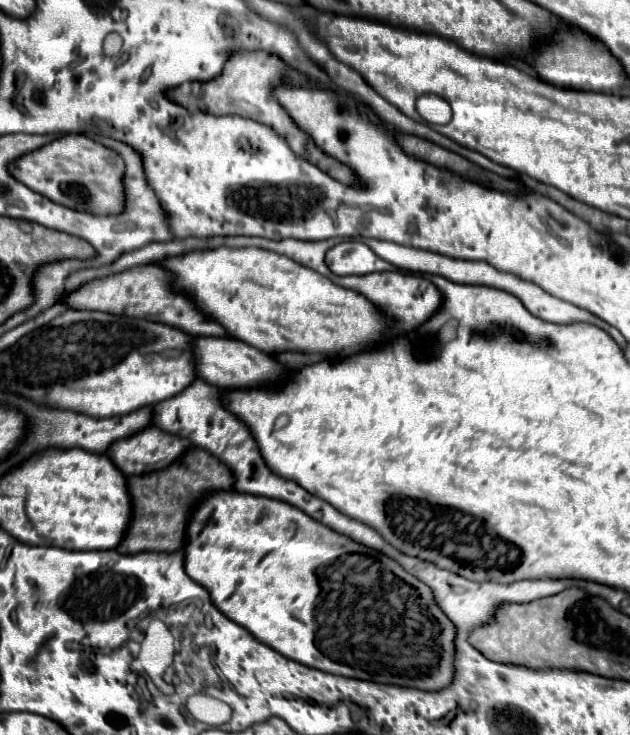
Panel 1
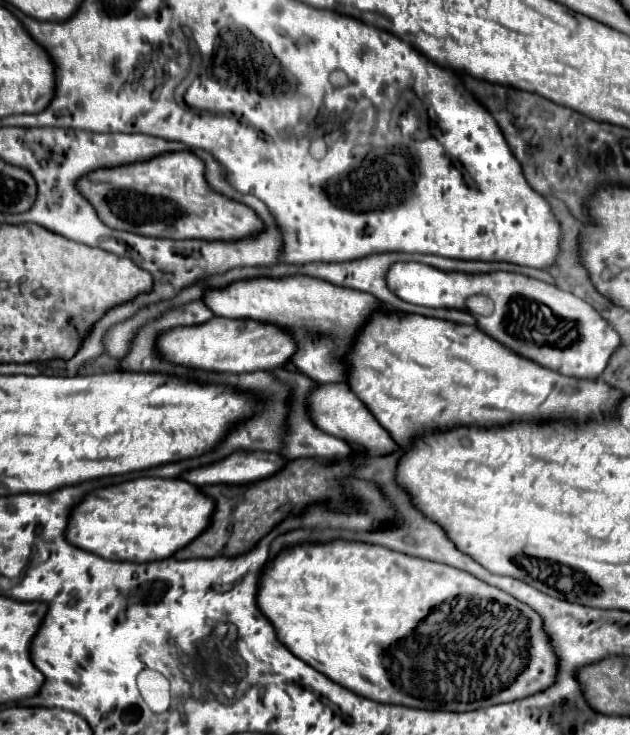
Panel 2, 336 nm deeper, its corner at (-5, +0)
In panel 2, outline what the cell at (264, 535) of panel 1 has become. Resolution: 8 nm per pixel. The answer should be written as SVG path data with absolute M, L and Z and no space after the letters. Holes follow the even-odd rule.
M335 540L335 542L329 542L329 544L303 544L303 546L299 546L299 548L289 548L289 550L283 550L283 552L277 556L277 560L273 560L271 564L267 564L267 568L265 568L263 576L261 576L261 586L259 586L259 596L257 596L257 602L259 602L259 608L261 608L261 610L265 610L265 616L273 622L273 626L275 626L275 630L277 630L277 638L279 638L285 646L289 646L289 650L291 650L297 658L301 658L303 662L307 662L309 666L313 666L315 670L319 670L321 674L325 674L327 678L331 678L333 682L337 682L337 684L341 684L341 686L345 686L345 688L353 690L355 694L361 694L363 698L373 698L375 702L385 702L385 704L403 704L403 706L409 706L409 708L425 708L425 710L469 712L469 710L487 708L487 706L493 706L493 704L503 704L503 702L521 700L521 698L527 698L527 696L531 696L531 694L543 692L543 690L547 690L551 684L555 684L555 678L557 678L557 672L559 672L559 658L557 658L557 654L555 654L555 650L553 650L553 646L551 646L551 640L549 640L549 636L547 636L547 632L545 632L545 628L543 628L543 618L541 618L541 616L539 616L533 608L529 608L527 604L519 602L519 600L517 600L517 598L513 598L511 594L503 592L501 588L495 588L495 586L491 586L491 584L481 582L479 578L471 576L469 572L463 572L463 570L451 568L451 566L445 566L445 564L429 562L429 560L423 560L423 558L405 556L405 554L401 554L401 552L387 550L385 546L373 546L373 544L361 544L361 542L343 542L343 540ZM421 582L423 582L423 584L421 584ZM445 598L457 598L457 600L453 600L453 602L449 602L449 604L443 604L443 606L441 606L441 602L445 602ZM433 606L441 606L441 608L429 616L429 610L433 610ZM425 618L427 618L427 620L425 620ZM425 640L427 640L427 642L425 642Z

